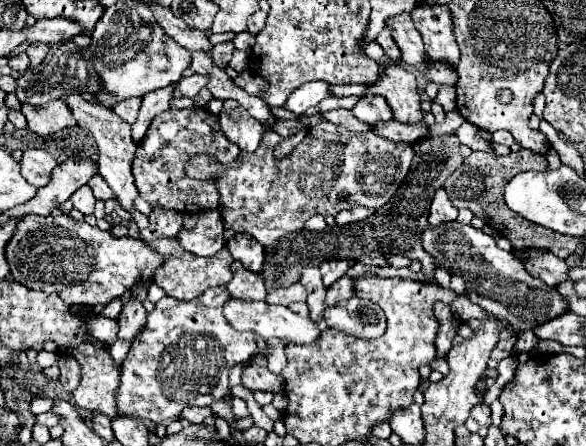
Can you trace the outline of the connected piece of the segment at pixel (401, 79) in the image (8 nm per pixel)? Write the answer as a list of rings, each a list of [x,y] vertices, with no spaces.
[[[388,65],[382,71],[382,79],[369,87],[365,95],[386,97],[388,105],[394,111],[394,119],[400,123],[414,125],[424,119],[416,79],[408,79],[408,73],[400,65]]]

